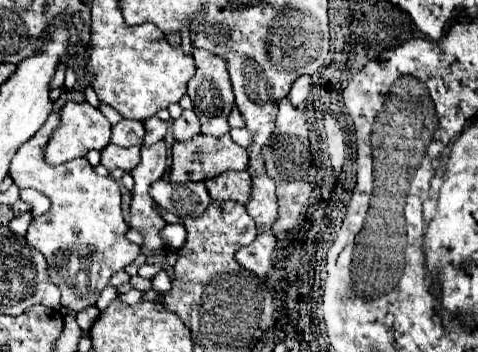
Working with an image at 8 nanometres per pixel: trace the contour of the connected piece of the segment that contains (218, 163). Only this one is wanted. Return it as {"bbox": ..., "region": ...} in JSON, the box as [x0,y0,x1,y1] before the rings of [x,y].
{"bbox":[169,134,249,184],"region":[[[199,134],[199,136],[185,140],[185,142],[173,144],[173,166],[169,172],[169,180],[181,182],[181,184],[183,182],[205,182],[205,180],[215,178],[215,176],[229,172],[229,170],[235,170],[235,172],[247,170],[247,164],[249,164],[249,160],[247,160],[245,150],[239,144],[235,144],[229,134],[225,134],[221,138]]]}

